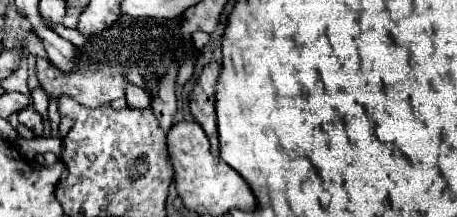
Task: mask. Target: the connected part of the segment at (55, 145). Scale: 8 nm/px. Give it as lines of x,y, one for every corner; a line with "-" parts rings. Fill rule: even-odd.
17,138
17,146
21,154
25,154
27,158
33,158
35,154
45,154
45,152
53,152
57,158
61,158
63,154
63,144
59,138
31,138
31,140

